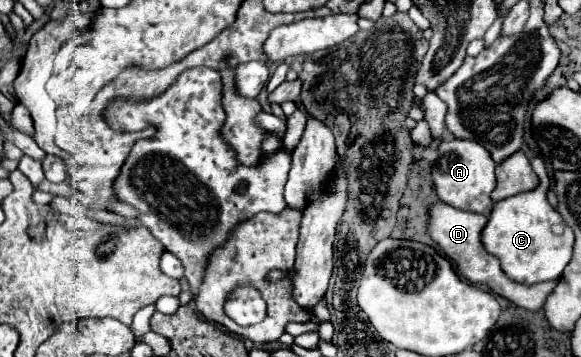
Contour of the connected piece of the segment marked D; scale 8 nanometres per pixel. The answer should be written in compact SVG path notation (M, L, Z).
M438 202L436 206L432 206L432 212L430 212L430 226L428 226L428 232L430 236L434 238L434 242L446 252L446 256L450 260L454 260L454 264L458 266L460 274L472 282L472 284L484 284L488 286L494 294L510 300L512 304L524 308L524 310L530 310L530 312L538 312L542 310L544 302L546 302L546 296L554 290L554 284L556 282L544 282L544 284L536 284L536 286L526 286L526 284L518 284L514 280L510 280L502 268L500 268L500 260L492 254L486 252L482 240L480 240L480 234L484 230L488 222L488 216L484 214L476 214L476 212L464 212L464 210L456 210L444 202Z

